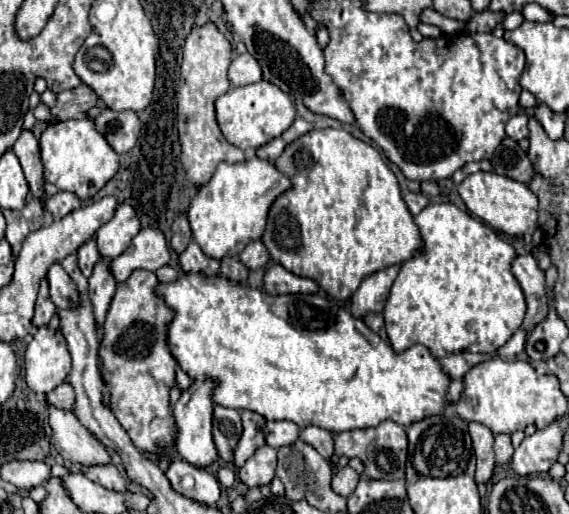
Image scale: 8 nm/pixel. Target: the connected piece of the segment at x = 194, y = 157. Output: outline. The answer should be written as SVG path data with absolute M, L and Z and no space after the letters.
M208 21L200 27L192 27L192 31L186 37L184 43L184 59L182 59L182 71L180 71L180 83L178 83L178 107L176 107L176 119L178 119L178 135L182 143L182 165L186 169L186 177L190 183L202 187L210 181L212 173L216 171L218 163L240 163L244 161L244 151L230 145L224 135L220 133L214 101L216 97L224 95L230 89L228 81L228 65L232 61L232 45L224 37L224 33L218 31L218 27Z

